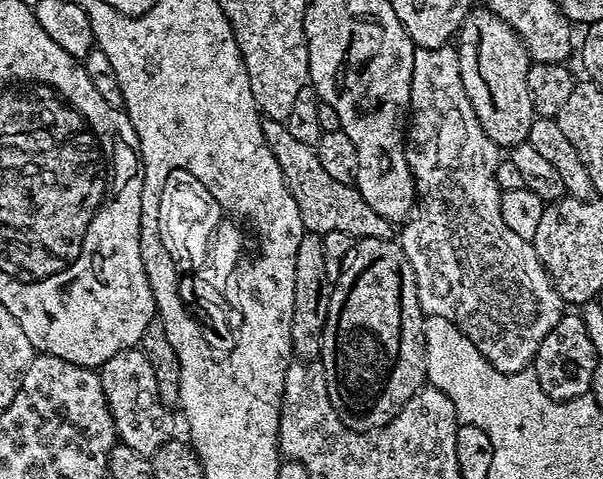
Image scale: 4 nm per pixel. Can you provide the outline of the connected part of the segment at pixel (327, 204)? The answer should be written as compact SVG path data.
M261 118L260 124L266 145L270 145L270 153L274 161L278 161L286 185L298 205L305 231L317 231L322 236L331 231L341 231L351 235L353 240L393 238L393 223L382 217L382 213L376 213L353 184L334 181L334 177L322 169L322 161L318 161L315 147L294 141L294 136L288 132L287 123Z

